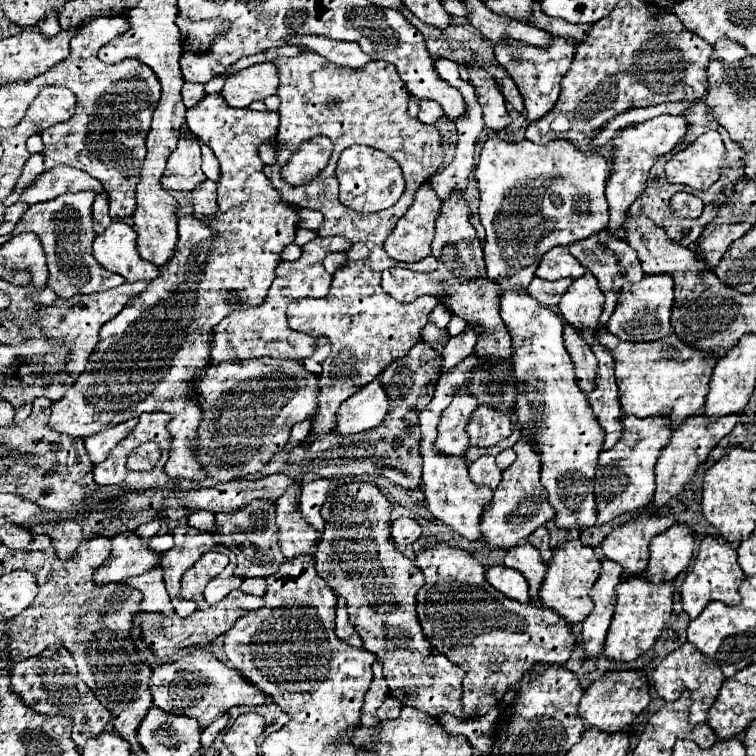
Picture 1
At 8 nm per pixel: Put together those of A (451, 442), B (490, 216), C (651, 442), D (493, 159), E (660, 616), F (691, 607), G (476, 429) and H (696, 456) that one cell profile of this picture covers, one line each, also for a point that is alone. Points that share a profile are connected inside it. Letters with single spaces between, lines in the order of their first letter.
A
B D
C
E
F
G
H

